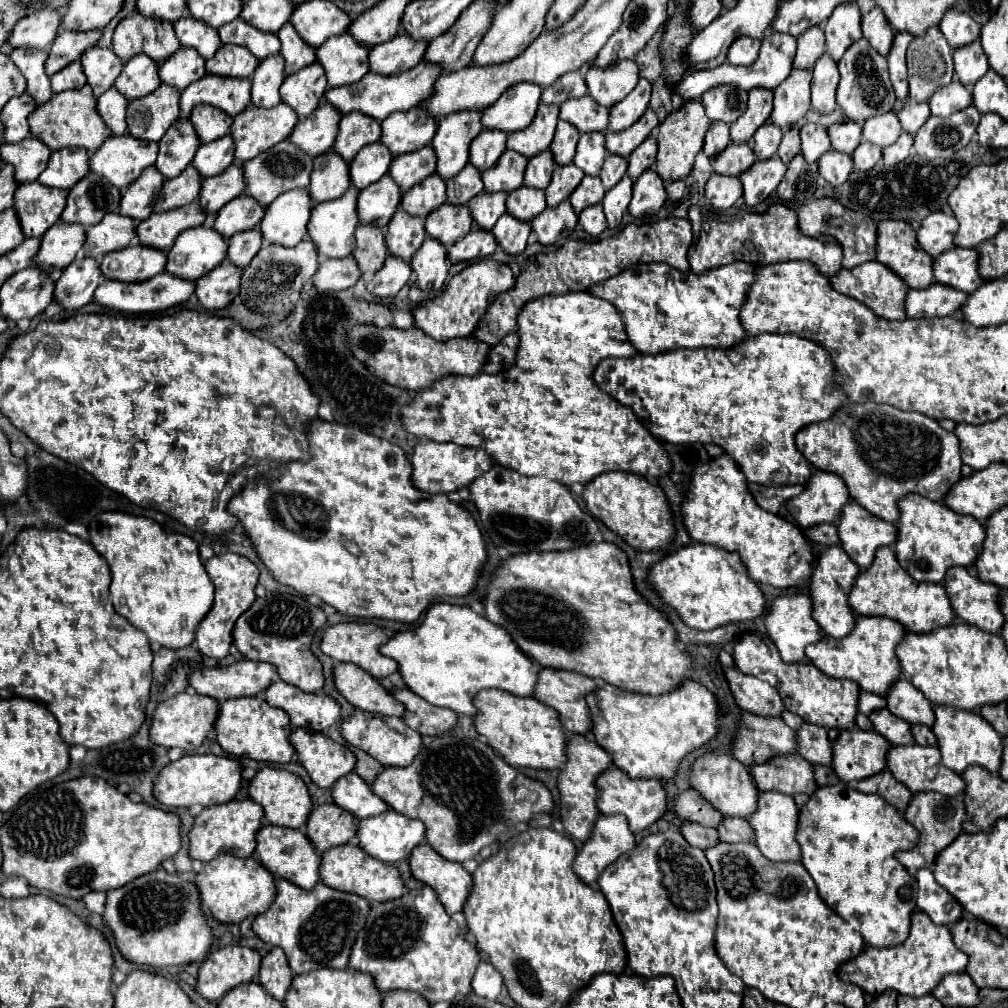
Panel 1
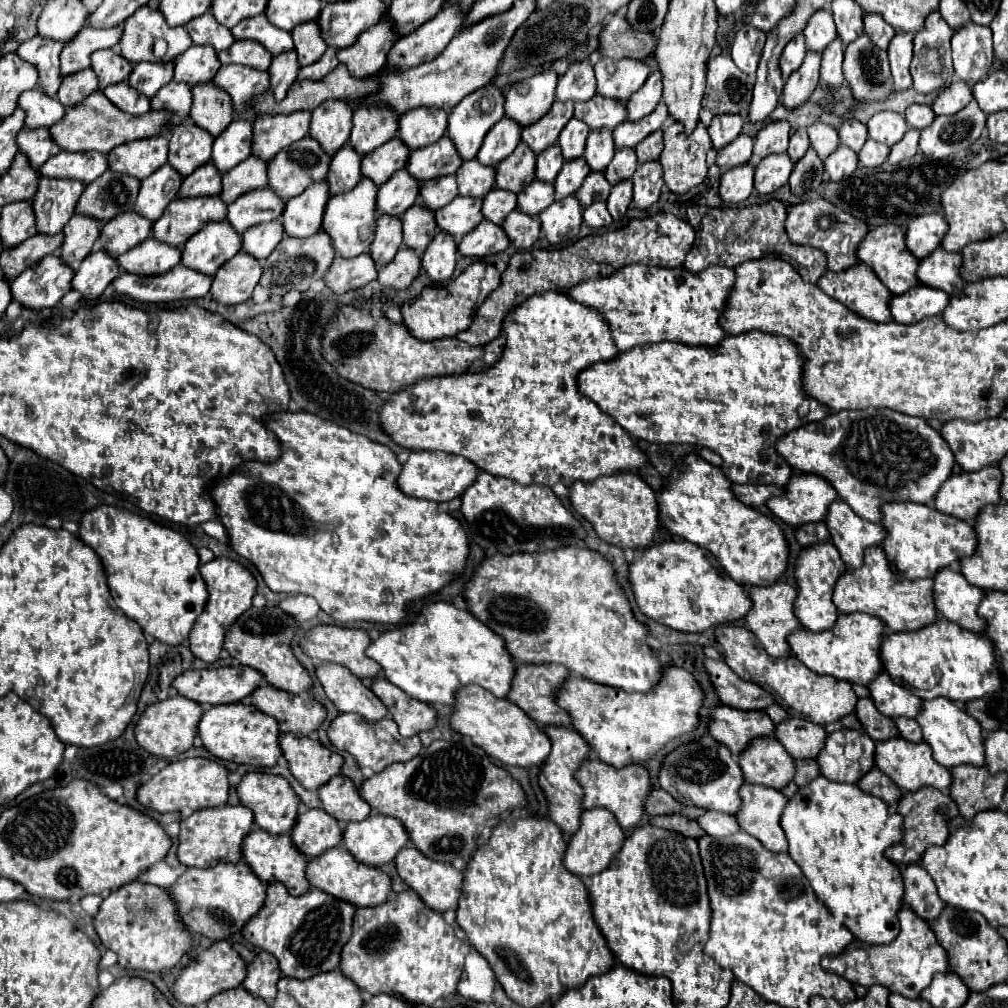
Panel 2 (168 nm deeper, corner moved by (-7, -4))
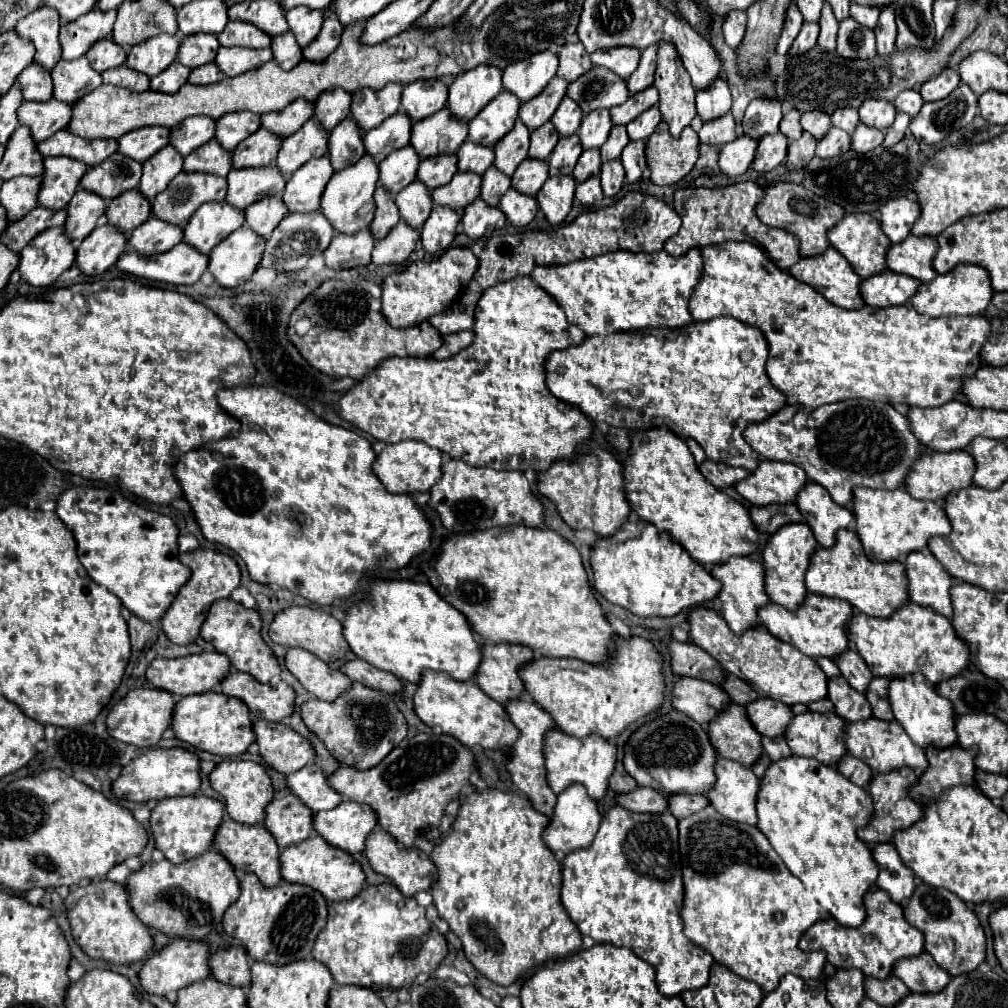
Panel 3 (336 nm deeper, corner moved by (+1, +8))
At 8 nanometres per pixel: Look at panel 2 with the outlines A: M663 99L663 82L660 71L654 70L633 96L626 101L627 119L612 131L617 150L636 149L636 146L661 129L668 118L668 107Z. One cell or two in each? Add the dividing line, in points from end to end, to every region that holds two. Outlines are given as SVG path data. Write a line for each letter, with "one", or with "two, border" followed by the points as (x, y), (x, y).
A: two, border (661, 100), (652, 111), (640, 119), (636, 121), (626, 119)

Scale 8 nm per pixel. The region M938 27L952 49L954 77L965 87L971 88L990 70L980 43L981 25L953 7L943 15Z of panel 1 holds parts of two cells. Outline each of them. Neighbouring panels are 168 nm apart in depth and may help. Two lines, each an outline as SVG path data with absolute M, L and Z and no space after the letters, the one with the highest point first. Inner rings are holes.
M956 7L950 8L950 11L943 15L938 27L952 50L980 39L981 25Z
M980 39L952 50L954 77L965 87L972 87L990 70Z

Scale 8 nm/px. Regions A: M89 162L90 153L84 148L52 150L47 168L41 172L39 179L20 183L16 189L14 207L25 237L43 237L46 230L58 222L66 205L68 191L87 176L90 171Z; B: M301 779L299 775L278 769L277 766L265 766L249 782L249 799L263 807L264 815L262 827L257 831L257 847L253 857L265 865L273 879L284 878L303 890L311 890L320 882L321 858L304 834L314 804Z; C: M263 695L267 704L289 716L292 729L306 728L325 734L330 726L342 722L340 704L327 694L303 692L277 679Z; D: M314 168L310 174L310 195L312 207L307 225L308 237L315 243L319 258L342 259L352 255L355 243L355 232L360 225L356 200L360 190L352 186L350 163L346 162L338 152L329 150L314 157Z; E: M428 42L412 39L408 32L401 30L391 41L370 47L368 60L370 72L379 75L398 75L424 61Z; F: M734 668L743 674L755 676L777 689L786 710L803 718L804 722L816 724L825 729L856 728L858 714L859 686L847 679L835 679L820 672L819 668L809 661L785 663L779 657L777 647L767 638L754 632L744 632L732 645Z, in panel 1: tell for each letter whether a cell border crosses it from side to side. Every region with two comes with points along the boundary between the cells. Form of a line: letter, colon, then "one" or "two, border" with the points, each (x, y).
A: two, border (37, 181), (45, 186), (58, 187), (61, 190), (67, 191)
B: two, border (263, 822), (300, 829), (304, 832)
C: one
D: two, border (351, 184), (341, 196), (325, 202), (314, 203)
E: one
F: one

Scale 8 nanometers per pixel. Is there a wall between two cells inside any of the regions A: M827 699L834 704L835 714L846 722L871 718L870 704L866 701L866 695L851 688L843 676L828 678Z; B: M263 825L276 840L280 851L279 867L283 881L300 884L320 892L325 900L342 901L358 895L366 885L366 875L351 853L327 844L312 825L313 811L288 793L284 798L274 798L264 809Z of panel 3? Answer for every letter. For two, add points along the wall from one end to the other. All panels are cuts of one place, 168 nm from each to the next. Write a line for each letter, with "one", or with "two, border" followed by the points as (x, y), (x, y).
A: one
B: two, border (314, 833), (302, 841), (287, 845), (281, 851)

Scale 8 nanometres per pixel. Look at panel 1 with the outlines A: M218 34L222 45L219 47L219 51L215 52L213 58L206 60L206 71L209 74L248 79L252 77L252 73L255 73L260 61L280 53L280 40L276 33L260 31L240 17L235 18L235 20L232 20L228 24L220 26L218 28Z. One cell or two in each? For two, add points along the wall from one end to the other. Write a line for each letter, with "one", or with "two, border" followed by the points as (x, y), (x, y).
A: two, border (222, 44), (245, 46), (259, 61)

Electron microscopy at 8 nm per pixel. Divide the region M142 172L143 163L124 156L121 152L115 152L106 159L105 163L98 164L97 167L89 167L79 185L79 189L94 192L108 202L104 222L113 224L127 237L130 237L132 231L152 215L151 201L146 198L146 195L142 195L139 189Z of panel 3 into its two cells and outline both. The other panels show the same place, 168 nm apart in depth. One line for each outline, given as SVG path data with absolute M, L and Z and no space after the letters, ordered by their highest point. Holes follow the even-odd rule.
M115 152L105 163L89 167L81 179L79 189L94 192L109 202L124 192L139 189L142 172L143 163Z
M134 189L124 192L121 196L115 196L107 203L104 222L113 224L130 237L132 231L146 222L150 215L151 201L140 193L140 189Z

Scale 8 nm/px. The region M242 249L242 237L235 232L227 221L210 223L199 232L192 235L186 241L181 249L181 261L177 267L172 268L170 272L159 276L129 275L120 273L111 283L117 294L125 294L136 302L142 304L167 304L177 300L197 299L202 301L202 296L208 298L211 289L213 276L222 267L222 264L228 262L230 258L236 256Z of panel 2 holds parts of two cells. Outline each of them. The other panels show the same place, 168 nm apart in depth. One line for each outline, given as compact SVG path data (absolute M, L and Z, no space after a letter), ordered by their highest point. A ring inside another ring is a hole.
M227 221L210 223L186 241L184 248L181 249L180 264L188 269L213 277L218 268L236 256L240 249L242 249L242 237L233 230Z
M178 263L177 267L172 268L165 275L150 276L149 278L122 272L111 284L114 286L114 290L116 290L118 295L125 294L132 300L141 302L142 304L162 305L169 302L176 302L177 300L197 299L198 301L202 301L202 296L208 298L212 281L213 277L188 269Z

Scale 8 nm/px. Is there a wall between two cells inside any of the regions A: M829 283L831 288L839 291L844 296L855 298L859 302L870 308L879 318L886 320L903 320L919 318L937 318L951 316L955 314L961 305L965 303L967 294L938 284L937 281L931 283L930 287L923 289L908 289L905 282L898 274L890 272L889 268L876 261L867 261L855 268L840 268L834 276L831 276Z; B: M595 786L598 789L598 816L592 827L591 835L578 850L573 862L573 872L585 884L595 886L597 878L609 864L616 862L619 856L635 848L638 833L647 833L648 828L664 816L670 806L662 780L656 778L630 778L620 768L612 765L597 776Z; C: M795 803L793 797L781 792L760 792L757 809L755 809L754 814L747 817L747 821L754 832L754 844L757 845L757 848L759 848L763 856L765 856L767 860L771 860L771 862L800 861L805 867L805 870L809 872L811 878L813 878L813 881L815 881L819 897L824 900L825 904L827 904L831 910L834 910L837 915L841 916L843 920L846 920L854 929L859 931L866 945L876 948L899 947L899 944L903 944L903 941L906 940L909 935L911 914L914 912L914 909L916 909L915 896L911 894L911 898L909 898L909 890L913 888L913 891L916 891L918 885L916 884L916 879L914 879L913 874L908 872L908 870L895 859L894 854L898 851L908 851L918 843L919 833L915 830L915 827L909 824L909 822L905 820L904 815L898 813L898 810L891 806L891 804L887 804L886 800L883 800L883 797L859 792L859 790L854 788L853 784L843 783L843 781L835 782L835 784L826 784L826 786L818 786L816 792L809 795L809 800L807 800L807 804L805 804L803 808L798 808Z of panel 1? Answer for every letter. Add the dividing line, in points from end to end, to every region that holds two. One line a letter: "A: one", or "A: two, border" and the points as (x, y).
A: two, border (908, 289), (904, 296), (903, 305), (906, 318)
B: two, border (600, 813), (622, 814), (626, 819), (628, 829), (634, 835)
C: two, border (800, 808), (795, 828), (795, 839), (800, 850), (800, 860)

